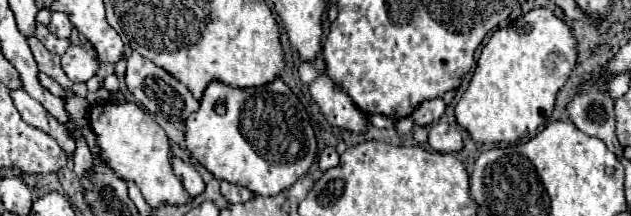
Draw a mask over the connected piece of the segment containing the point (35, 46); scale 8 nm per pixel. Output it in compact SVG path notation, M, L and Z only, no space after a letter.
M29 36L27 44L29 44L29 48L31 48L31 52L33 52L33 56L35 56L37 66L39 66L41 72L45 72L47 76L55 78L63 88L71 88L73 86L73 82L61 70L61 58L57 54L47 52L47 48L35 36Z

